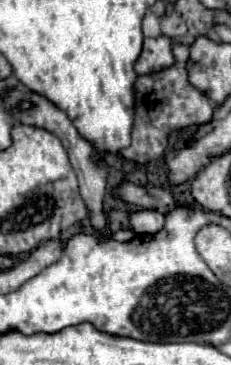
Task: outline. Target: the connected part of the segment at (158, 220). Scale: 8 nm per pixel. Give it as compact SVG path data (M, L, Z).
M134 210L128 214L128 220L136 234L156 234L164 226L164 216L154 210Z

